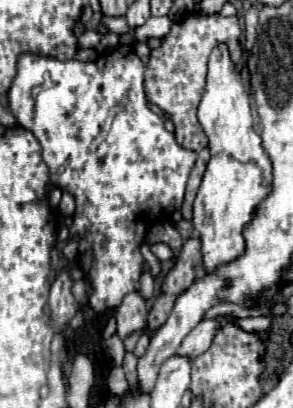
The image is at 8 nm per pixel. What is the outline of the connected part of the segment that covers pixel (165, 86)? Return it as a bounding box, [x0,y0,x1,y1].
[145,16,243,150]

